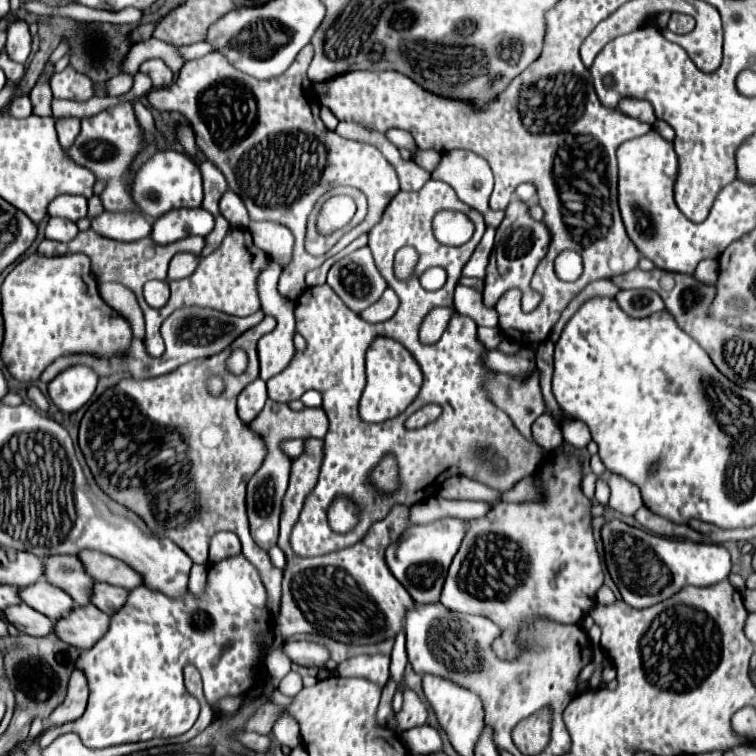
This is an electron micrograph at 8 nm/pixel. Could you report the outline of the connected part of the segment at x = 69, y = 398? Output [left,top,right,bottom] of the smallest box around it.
[49,364,99,412]

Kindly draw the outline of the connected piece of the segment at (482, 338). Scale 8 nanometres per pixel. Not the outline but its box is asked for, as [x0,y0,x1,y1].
[477,327,503,349]

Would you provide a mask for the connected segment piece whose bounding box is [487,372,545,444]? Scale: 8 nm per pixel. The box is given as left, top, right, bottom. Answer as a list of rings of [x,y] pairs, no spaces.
[[[535,372],[525,384],[519,384],[517,380],[505,374],[495,374],[487,382],[487,388],[491,392],[491,400],[495,400],[495,404],[509,414],[517,430],[531,444],[535,444],[531,426],[545,412],[543,396],[539,392],[539,380],[535,380]]]

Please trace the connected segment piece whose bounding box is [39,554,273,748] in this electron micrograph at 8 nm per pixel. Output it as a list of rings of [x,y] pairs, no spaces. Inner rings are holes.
[[[243,554],[211,564],[203,594],[169,598],[147,586],[131,590],[127,604],[111,616],[107,636],[79,656],[77,666],[87,672],[91,690],[85,714],[75,722],[47,728],[39,736],[39,746],[47,748],[65,732],[79,734],[87,748],[185,734],[199,716],[199,702],[185,688],[185,666],[193,664],[201,672],[209,706],[227,696],[247,694],[255,682],[265,680],[265,636],[271,626],[267,590],[259,570]]]

